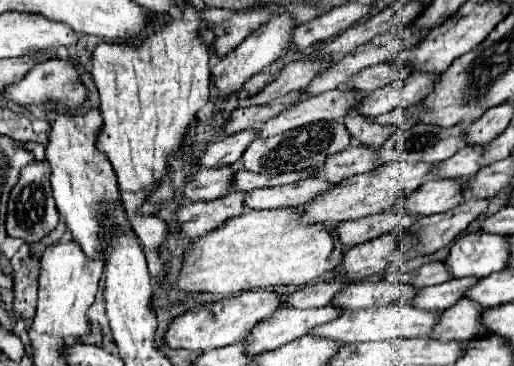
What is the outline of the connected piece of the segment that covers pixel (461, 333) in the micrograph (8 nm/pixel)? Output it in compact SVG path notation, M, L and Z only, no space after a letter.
M461 298L457 304L439 314L439 320L435 322L427 338L449 342L449 340L473 340L477 336L485 336L487 330L479 324L481 312L483 308L477 308L477 304L473 304L471 300Z

